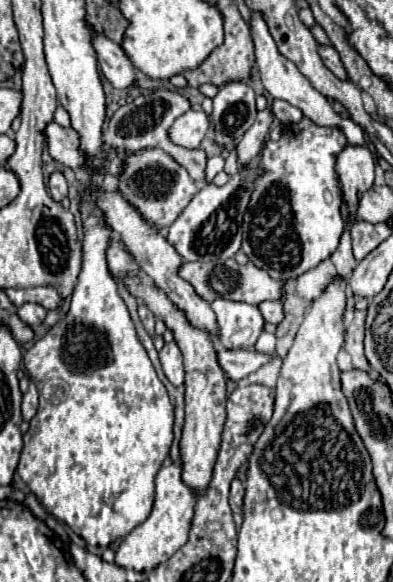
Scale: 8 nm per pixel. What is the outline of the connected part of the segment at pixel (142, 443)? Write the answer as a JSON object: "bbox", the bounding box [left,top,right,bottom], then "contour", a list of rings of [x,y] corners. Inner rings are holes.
{"bbox":[17,200,173,556],"contour":[[[83,200],[81,204],[81,216],[83,216],[83,230],[85,230],[85,240],[83,240],[83,268],[71,298],[71,308],[67,312],[67,316],[63,320],[59,320],[41,340],[37,340],[25,354],[23,362],[25,368],[31,376],[31,380],[35,382],[37,390],[39,390],[39,410],[35,414],[35,418],[31,420],[31,428],[29,432],[23,436],[23,452],[21,452],[21,460],[17,466],[17,474],[21,476],[21,480],[29,486],[29,490],[37,496],[39,504],[53,514],[57,520],[65,522],[77,536],[81,536],[87,542],[87,550],[91,554],[101,556],[111,542],[117,542],[121,538],[125,538],[135,526],[139,526],[139,522],[147,520],[147,514],[151,514],[151,506],[153,506],[153,496],[155,496],[155,486],[153,486],[153,478],[159,472],[163,460],[169,456],[169,448],[173,442],[173,404],[169,402],[167,390],[161,384],[161,380],[157,378],[157,372],[143,348],[143,344],[139,342],[137,334],[135,334],[135,326],[129,318],[127,306],[121,300],[121,296],[117,294],[117,282],[115,278],[109,274],[107,262],[105,262],[105,250],[107,250],[107,240],[111,236],[111,230],[107,228],[105,220],[99,216],[99,210],[95,206],[93,200]]]}

